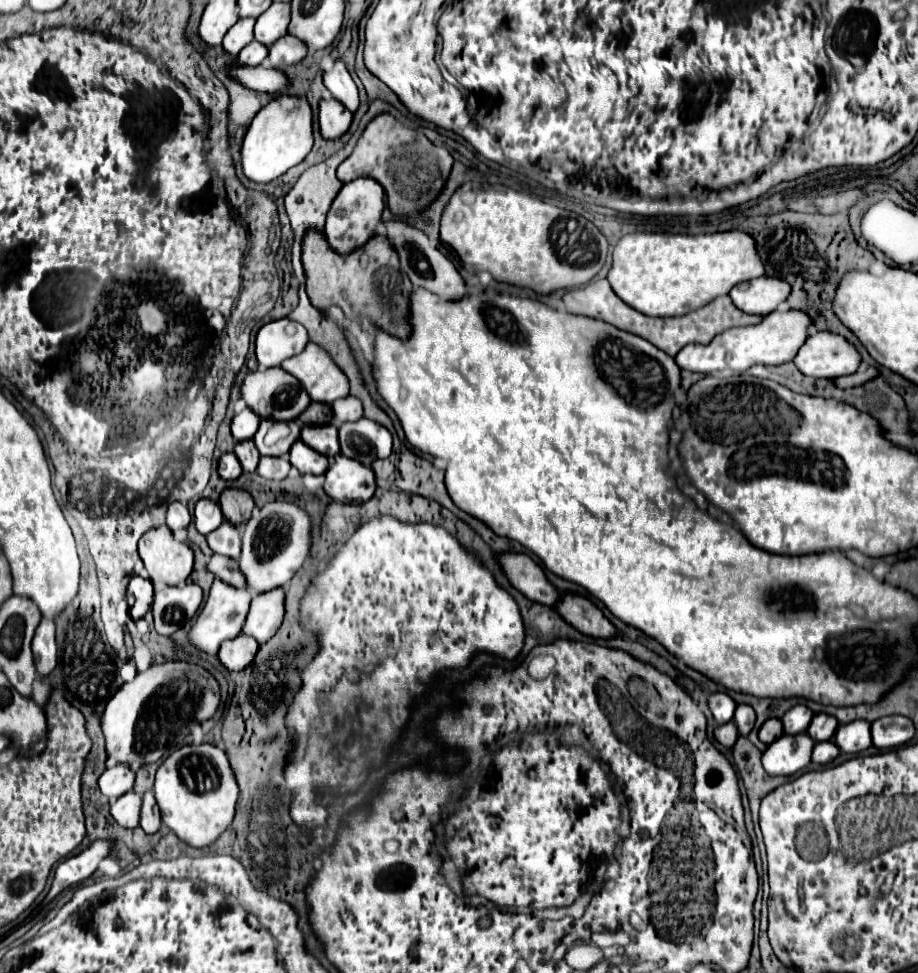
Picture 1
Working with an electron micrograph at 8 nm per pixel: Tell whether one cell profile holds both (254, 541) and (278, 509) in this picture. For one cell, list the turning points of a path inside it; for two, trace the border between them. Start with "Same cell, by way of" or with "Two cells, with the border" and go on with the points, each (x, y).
Same cell, by way of (271, 526)

